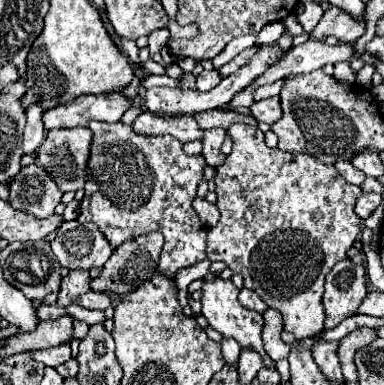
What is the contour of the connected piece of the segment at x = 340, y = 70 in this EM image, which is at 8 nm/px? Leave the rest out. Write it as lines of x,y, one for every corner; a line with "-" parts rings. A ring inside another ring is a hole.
337,62
335,64
335,74
333,74
339,82
347,82
347,84
353,84
355,82
355,72
351,70
351,64
349,62

